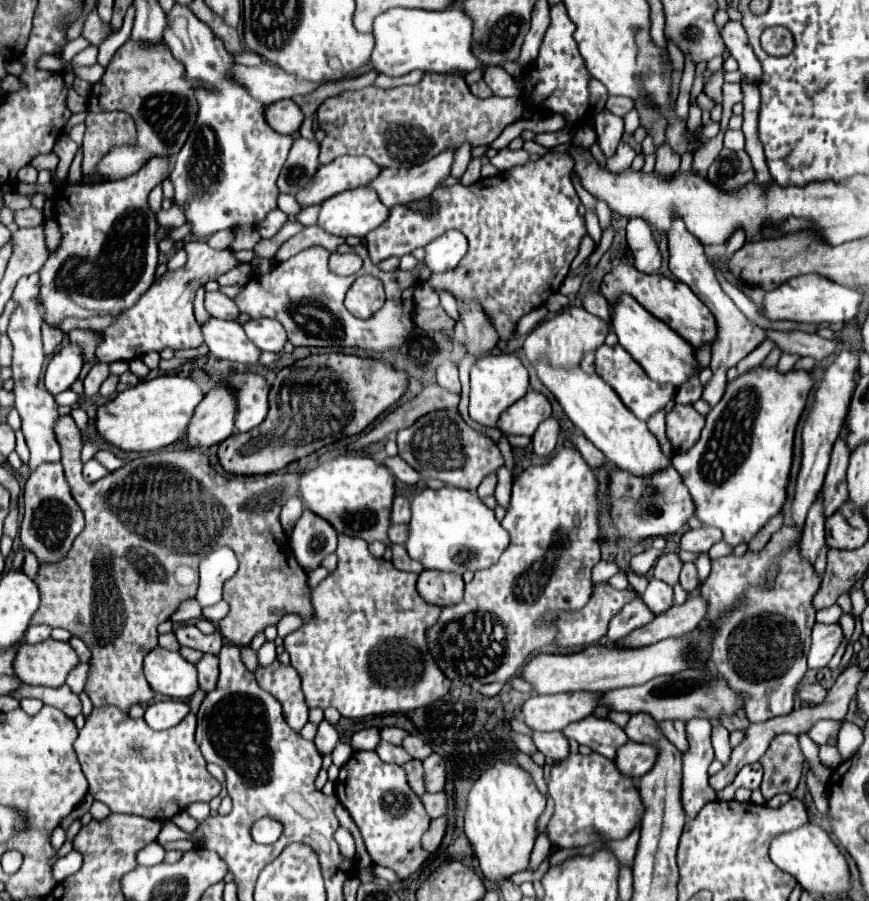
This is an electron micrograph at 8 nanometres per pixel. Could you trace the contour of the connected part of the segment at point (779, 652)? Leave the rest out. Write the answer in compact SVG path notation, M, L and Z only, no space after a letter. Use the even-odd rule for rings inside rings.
M781 526L763 550L713 560L711 574L701 584L701 596L707 600L705 626L713 632L711 662L735 692L747 696L743 710L749 722L789 714L795 688L807 672L807 648L815 624L813 596L821 578L813 564L801 556L799 540L801 534L795 526ZM773 564L779 572L773 586L767 588L767 572Z

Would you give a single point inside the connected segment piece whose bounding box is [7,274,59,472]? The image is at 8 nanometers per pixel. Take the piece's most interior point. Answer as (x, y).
(38, 410)

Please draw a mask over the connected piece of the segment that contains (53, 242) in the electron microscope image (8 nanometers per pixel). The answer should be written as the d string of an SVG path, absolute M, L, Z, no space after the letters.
M55 219L49 220L45 225L45 240L47 240L47 250L53 252L59 246L62 234Z

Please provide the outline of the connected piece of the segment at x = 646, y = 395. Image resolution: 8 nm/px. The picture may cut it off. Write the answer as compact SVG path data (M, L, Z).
M619 344L617 346L599 346L597 352L595 352L595 368L597 368L597 374L617 392L617 396L621 398L621 402L641 420L649 420L651 414L655 414L657 410L665 408L665 404L673 398L675 394L675 388L671 384L659 384L659 382L653 382L645 372L643 368L629 356L627 350L623 350Z

